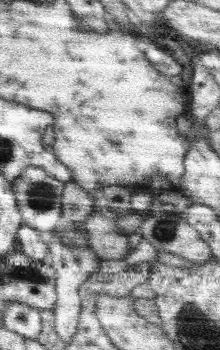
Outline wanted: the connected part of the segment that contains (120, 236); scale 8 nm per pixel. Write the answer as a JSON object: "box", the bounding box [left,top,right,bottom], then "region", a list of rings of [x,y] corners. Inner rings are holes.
{"box":[85,186,138,259],"region":[[[110,186],[96,193],[95,213],[85,221],[85,227],[90,235],[91,247],[102,259],[127,259],[134,250],[129,243],[129,233],[120,229],[120,219],[138,213],[133,207],[133,197],[127,186]]]}

